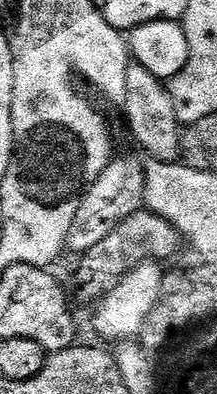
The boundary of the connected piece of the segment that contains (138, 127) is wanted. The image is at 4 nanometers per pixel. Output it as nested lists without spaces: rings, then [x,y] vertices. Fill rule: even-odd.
[[[131,65],[126,70],[125,95],[126,119],[130,122],[130,131],[134,134],[135,141],[150,154],[149,158],[153,162],[177,164],[182,154],[184,127],[176,117],[176,109],[173,108],[173,98],[167,90],[167,84],[152,77],[148,69]]]

